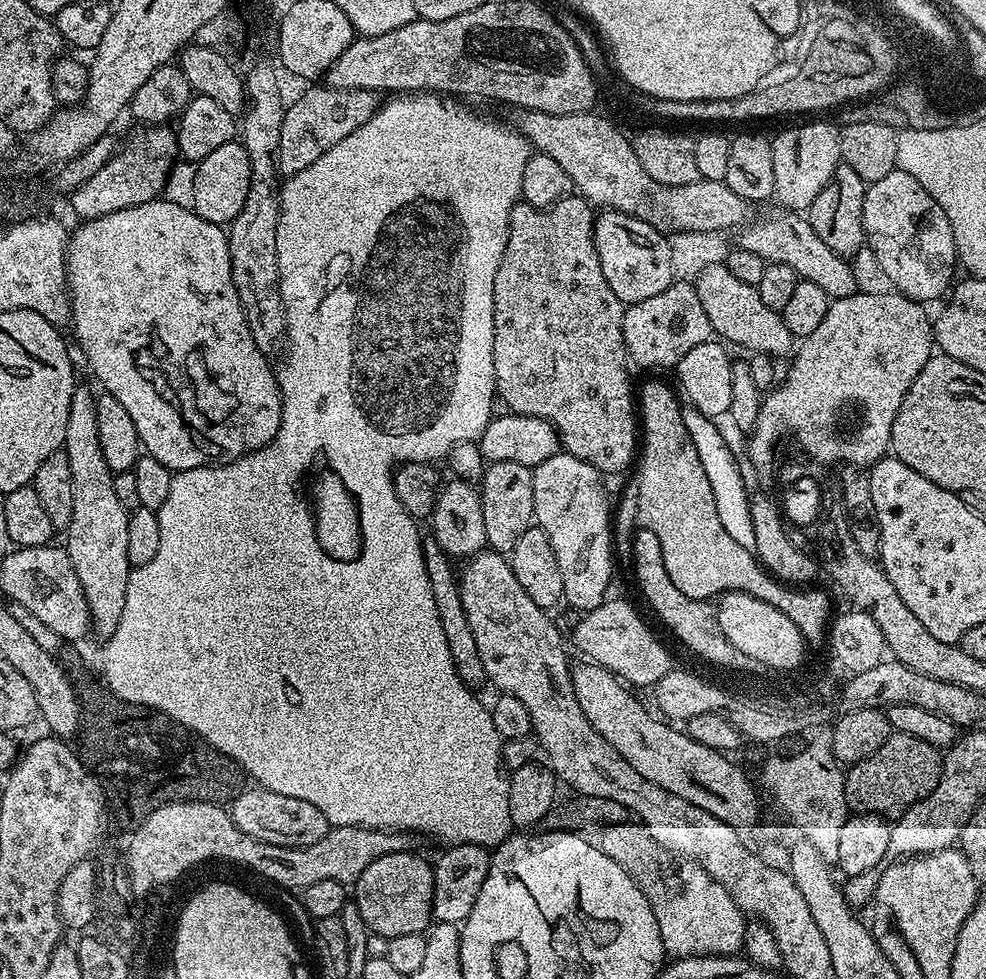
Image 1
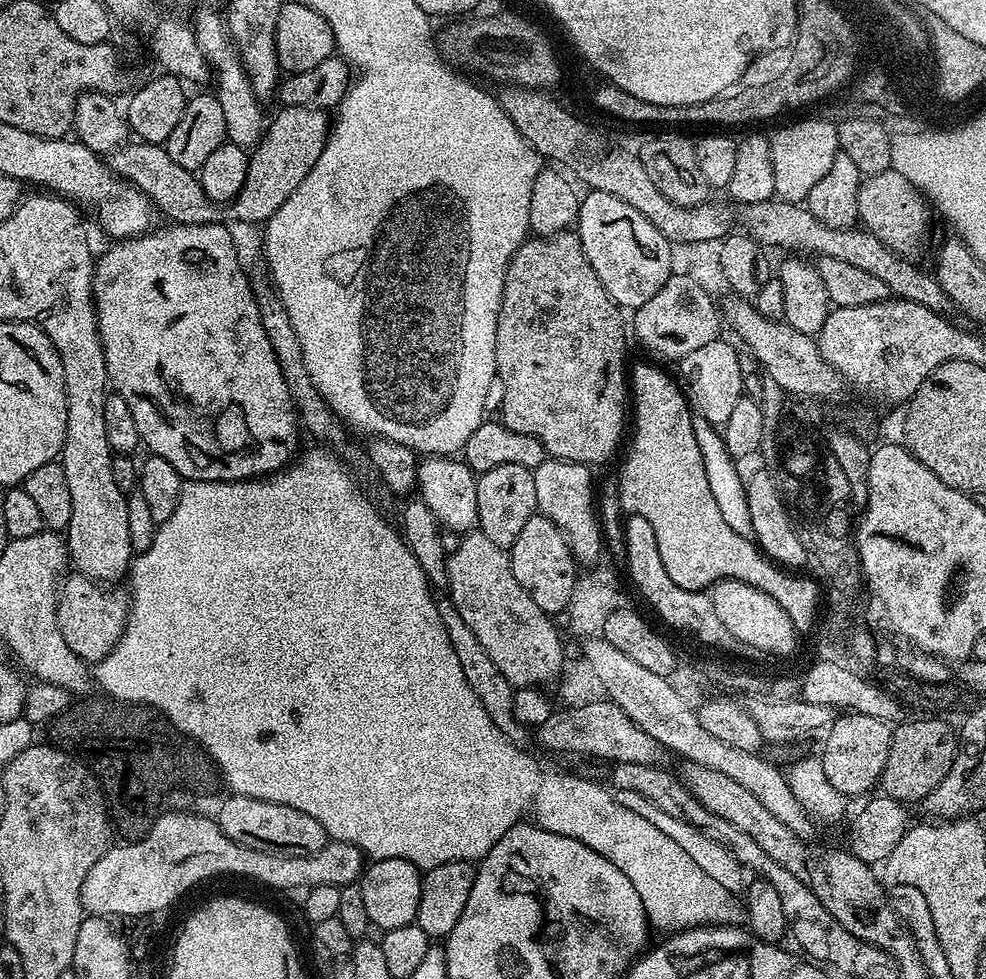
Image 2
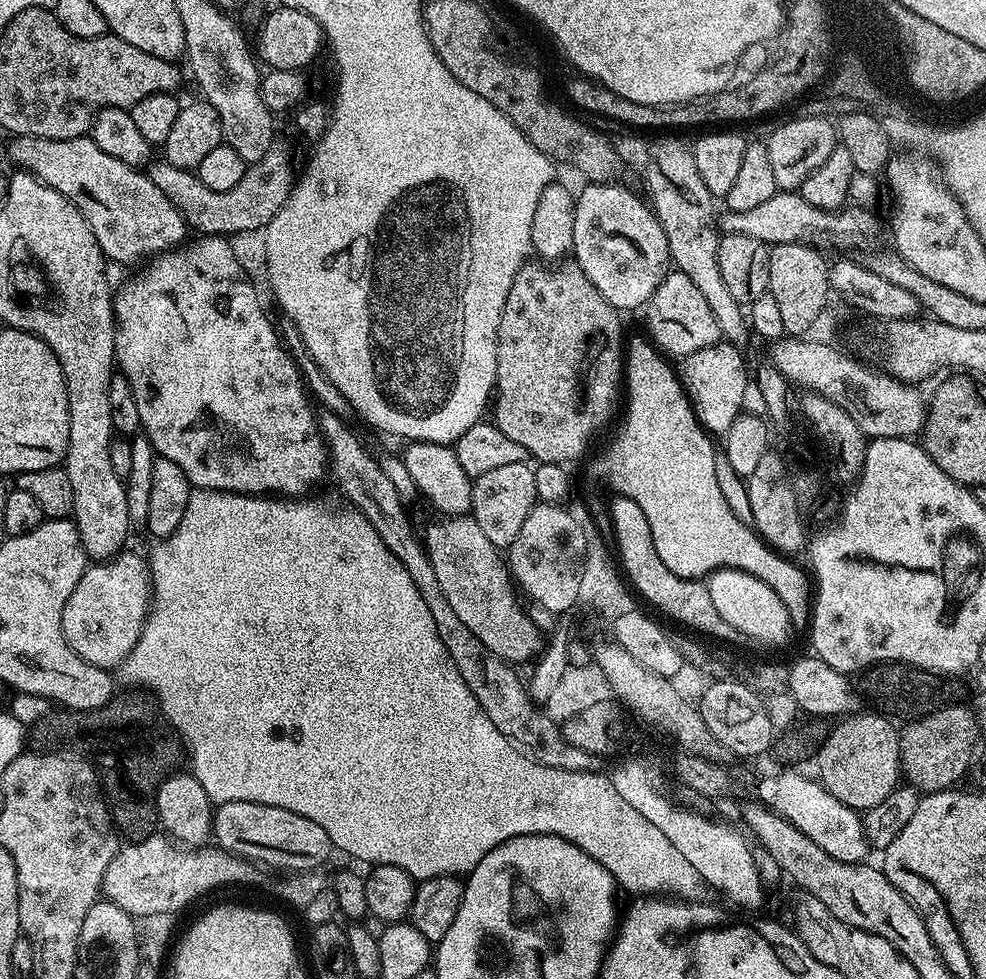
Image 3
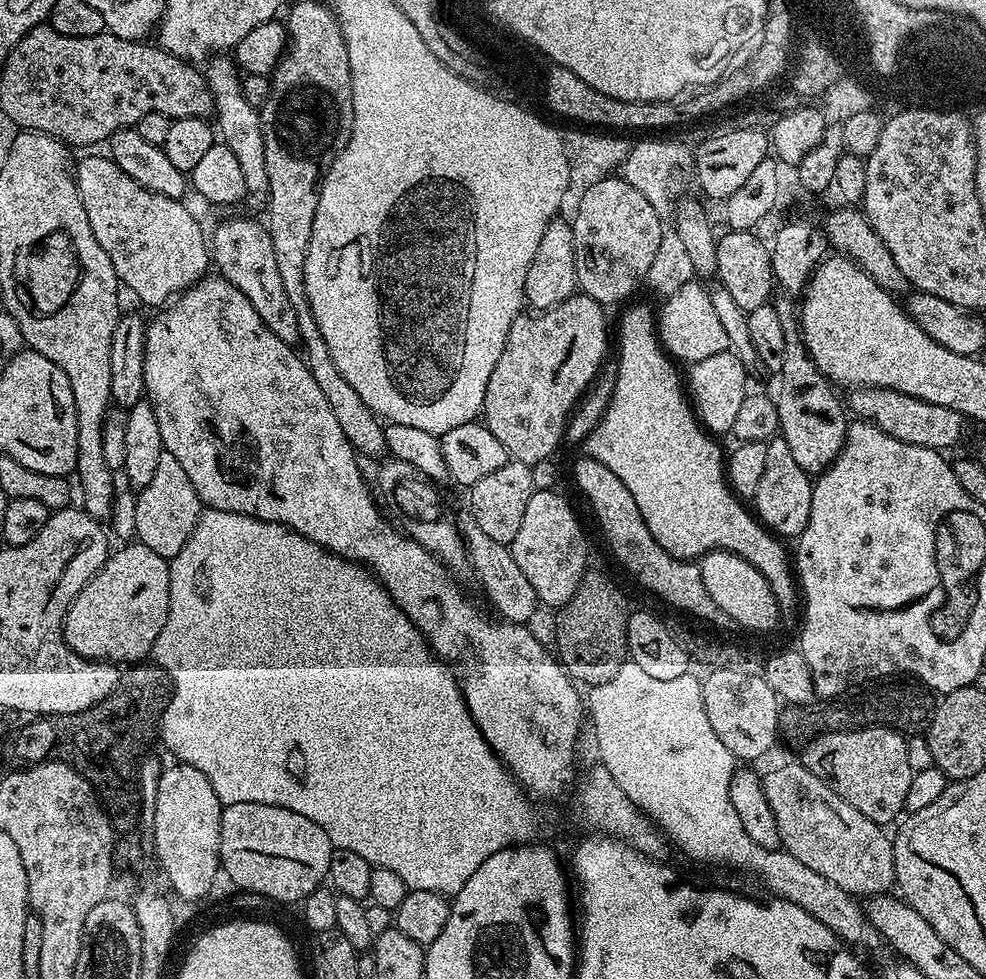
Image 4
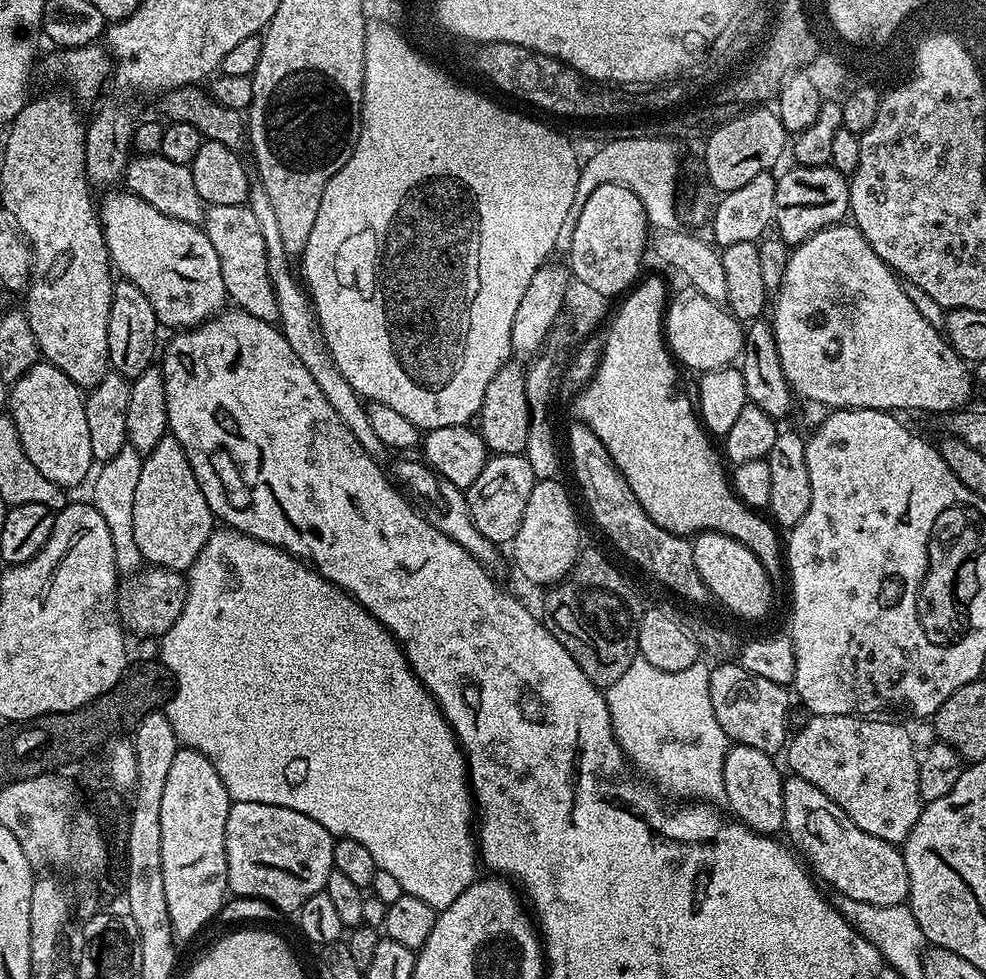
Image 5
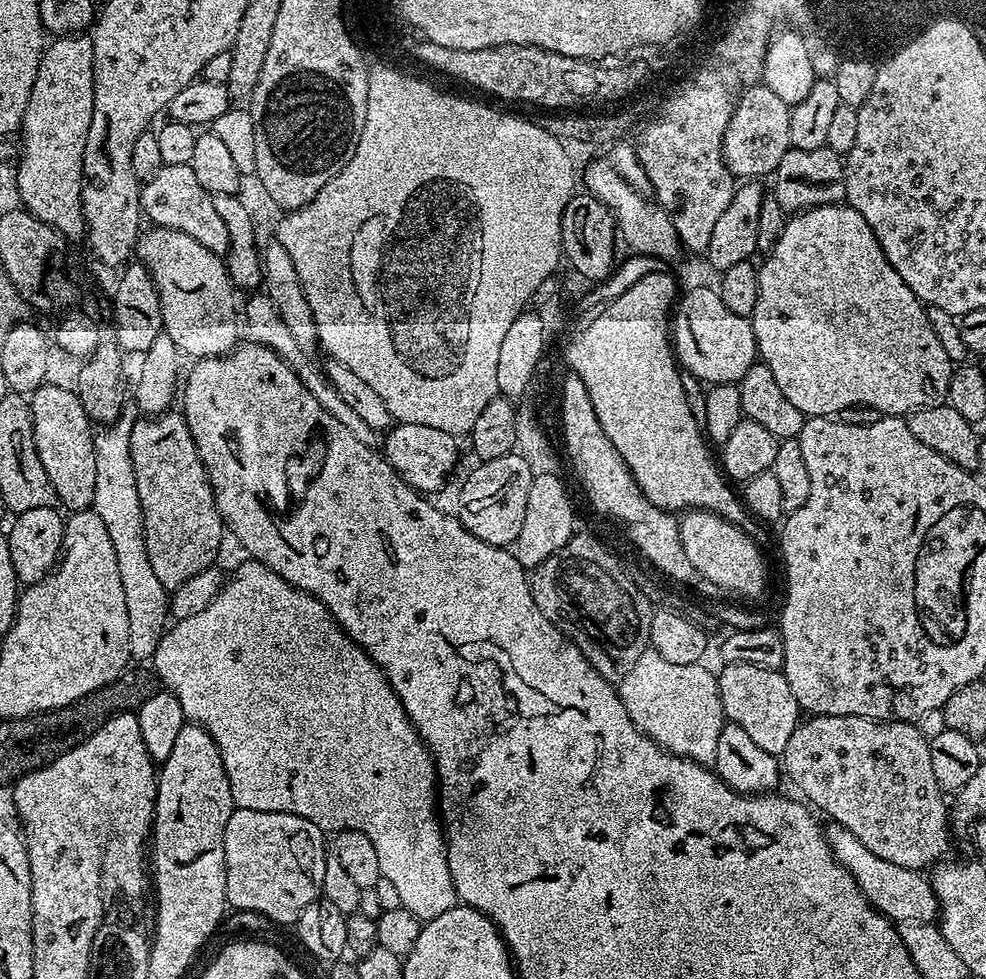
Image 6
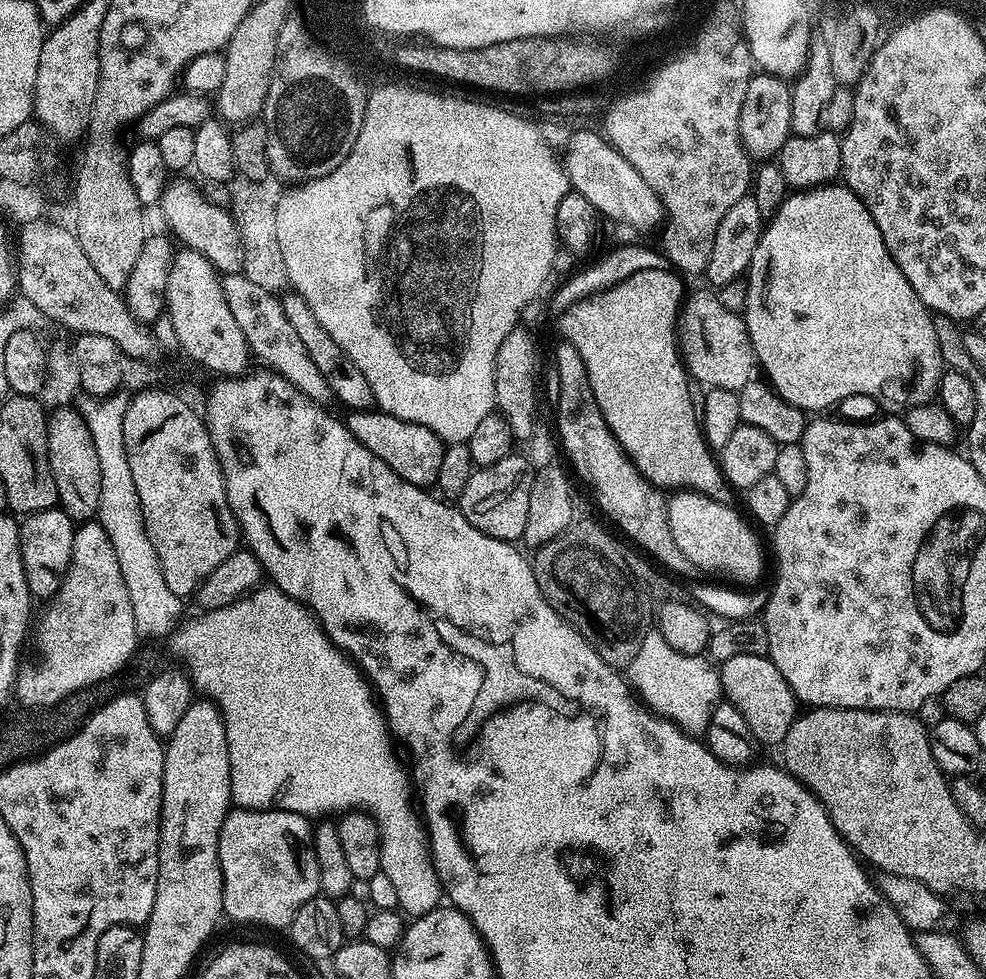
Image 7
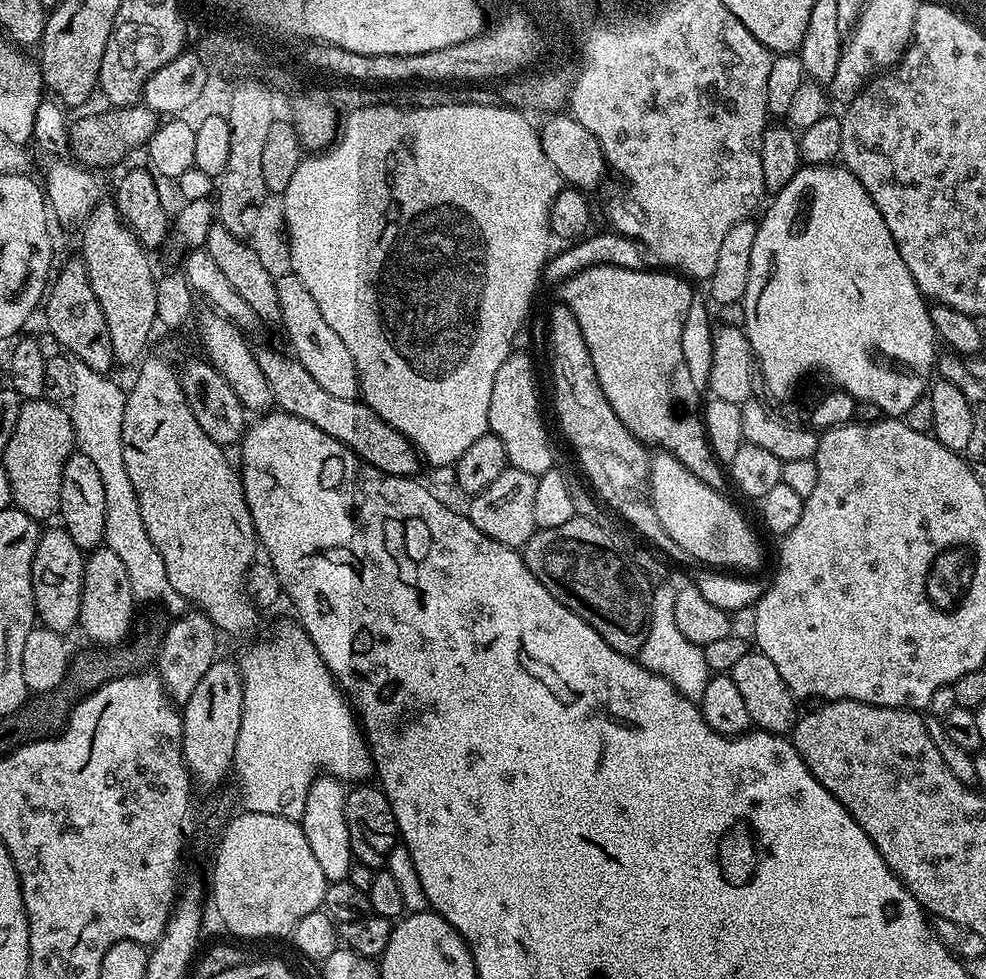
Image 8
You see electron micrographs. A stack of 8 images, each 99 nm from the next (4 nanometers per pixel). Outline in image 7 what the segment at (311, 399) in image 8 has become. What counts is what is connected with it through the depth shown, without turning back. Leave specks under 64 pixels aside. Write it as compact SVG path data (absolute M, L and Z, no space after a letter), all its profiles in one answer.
M352 410L347 415L346 423L350 434L354 434L354 438L358 438L358 442L366 446L366 450L370 450L374 458L386 462L386 466L390 466L390 470L394 470L398 478L423 489L432 486L428 484L439 478L440 471L444 468L446 445L433 432L379 410Z

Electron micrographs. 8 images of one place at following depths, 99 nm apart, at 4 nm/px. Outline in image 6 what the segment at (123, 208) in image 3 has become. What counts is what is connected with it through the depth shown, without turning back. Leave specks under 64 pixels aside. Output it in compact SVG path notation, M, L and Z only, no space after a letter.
M155 226L141 231L134 249L134 256L139 263L143 264L144 269L150 274L150 278L154 282L156 287L156 293L158 294L158 302L160 303L160 313L162 314L162 322L164 327L162 329L165 334L174 341L174 346L185 357L192 356L196 360L205 360L207 356L225 356L228 352L231 352L238 343L238 337L236 337L236 296L233 284L228 276L228 268L225 261L221 259L217 253L206 250L206 246L202 246L202 242L194 242L194 238L190 238L190 234L182 234L178 230L170 230L169 228L158 228Z

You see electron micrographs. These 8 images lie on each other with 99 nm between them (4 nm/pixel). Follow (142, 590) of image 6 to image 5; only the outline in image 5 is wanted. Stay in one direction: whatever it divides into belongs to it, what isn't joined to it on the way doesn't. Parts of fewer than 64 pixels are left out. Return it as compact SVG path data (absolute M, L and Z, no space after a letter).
M124 447L110 458L110 462L99 465L92 484L90 503L102 514L110 530L110 542L114 542L114 562L117 573L135 574L141 571L142 561L138 546L134 543L134 490L138 486L138 474L142 474L144 461L133 448Z

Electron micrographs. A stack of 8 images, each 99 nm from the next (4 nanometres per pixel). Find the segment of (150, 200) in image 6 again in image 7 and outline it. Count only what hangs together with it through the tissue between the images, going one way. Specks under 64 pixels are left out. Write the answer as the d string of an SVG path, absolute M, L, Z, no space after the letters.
M184 178L169 183L164 189L164 198L160 201L159 211L164 211L164 220L169 224L177 241L180 240L189 252L202 254L214 265L217 272L243 273L244 271L244 246L239 234L239 228L231 211L223 204L216 204L204 196L199 187L187 184Z

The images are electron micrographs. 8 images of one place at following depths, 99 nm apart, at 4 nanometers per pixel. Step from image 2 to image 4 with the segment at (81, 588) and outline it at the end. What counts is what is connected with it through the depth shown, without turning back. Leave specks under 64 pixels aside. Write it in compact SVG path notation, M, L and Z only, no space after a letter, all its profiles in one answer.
M128 542L120 547L124 548L118 549L117 552L115 549L109 555L108 561L98 569L94 578L90 578L90 582L86 582L86 586L82 586L82 590L76 595L74 602L68 608L68 613L64 615L64 641L68 644L70 650L74 650L79 656L85 656L87 660L102 660L117 666L131 666L143 661L151 653L158 634L162 634L162 626L166 626L166 614L170 610L170 570L168 569L169 561L163 556L154 554L154 550L150 550L150 546L139 542Z

